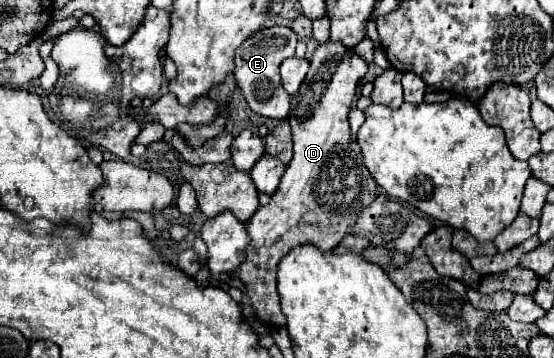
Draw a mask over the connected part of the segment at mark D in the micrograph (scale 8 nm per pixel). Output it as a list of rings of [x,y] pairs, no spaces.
[[[327,41],[315,49],[311,57],[309,73],[301,83],[299,91],[291,97],[289,123],[293,129],[293,159],[271,201],[265,207],[259,207],[251,217],[251,221],[247,223],[247,233],[250,237],[247,261],[241,263],[241,267],[237,269],[237,277],[243,279],[243,283],[247,285],[251,307],[255,309],[257,319],[269,327],[283,327],[287,323],[285,315],[281,313],[279,293],[275,287],[277,263],[287,255],[287,251],[303,243],[311,243],[321,251],[335,249],[337,243],[349,233],[351,223],[355,223],[365,203],[371,203],[377,197],[379,187],[375,179],[371,179],[371,173],[363,163],[359,145],[351,141],[351,129],[347,123],[347,115],[357,91],[357,83],[363,79],[365,73],[367,73],[367,63],[363,57],[359,57],[353,49],[343,47],[341,43]]]

